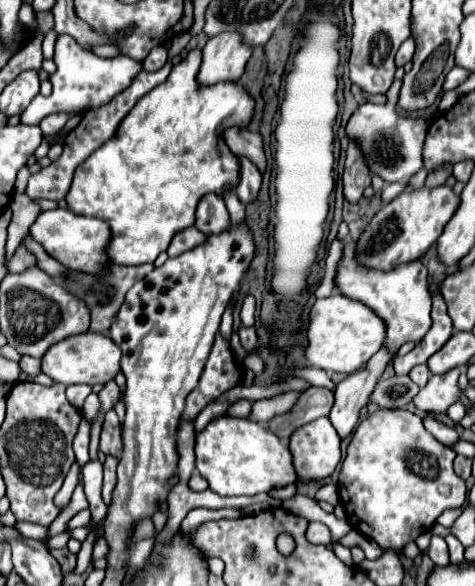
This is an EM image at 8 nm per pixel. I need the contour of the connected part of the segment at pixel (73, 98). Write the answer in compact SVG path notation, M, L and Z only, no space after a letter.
M70 35L58 37L56 51L54 51L54 63L58 69L50 75L52 93L48 97L37 95L26 107L26 111L22 113L22 123L26 125L38 125L46 115L52 115L52 113L82 115L94 107L102 107L108 101L112 101L118 93L122 93L122 89L130 87L134 77L142 71L140 61L134 61L126 55L118 55L112 59L98 57L92 51L80 47L76 39Z

